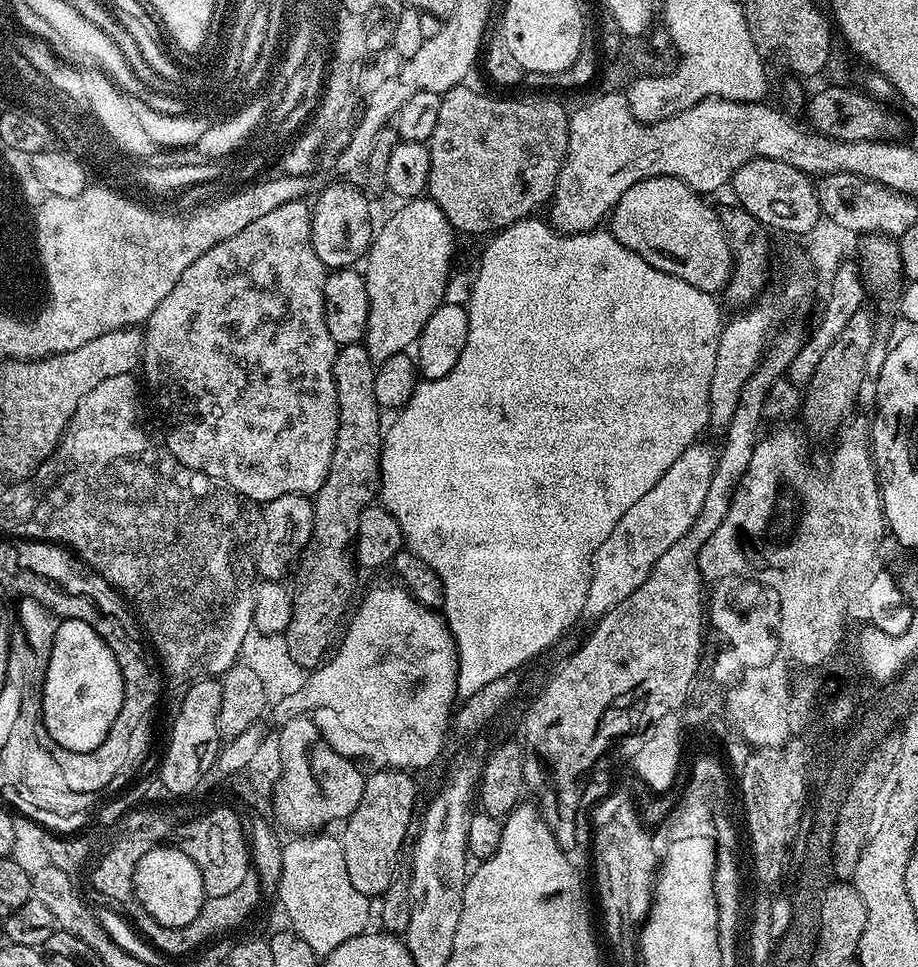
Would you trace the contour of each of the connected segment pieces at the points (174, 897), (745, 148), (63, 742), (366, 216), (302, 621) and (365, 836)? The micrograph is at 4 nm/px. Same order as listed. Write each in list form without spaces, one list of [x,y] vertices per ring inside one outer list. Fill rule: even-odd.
[[[152,846],[143,857],[136,861],[136,873],[132,885],[136,891],[136,904],[149,912],[162,926],[181,928],[186,922],[194,922],[198,918],[198,910],[202,910],[205,902],[202,874],[198,866],[184,853],[183,847]]]
[[[619,91],[608,92],[597,100],[581,106],[568,117],[568,152],[564,156],[564,164],[560,167],[560,177],[556,183],[556,192],[552,195],[550,223],[557,232],[571,234],[574,232],[590,232],[597,227],[600,219],[611,213],[612,207],[622,198],[630,186],[655,176],[673,176],[682,183],[692,180],[689,186],[696,184],[694,191],[707,194],[716,192],[723,184],[731,181],[733,174],[751,160],[761,159],[756,152],[756,144],[760,144],[760,132],[768,128],[768,120],[760,120],[756,116],[756,103],[740,103],[738,101],[707,99],[698,101],[685,112],[658,121],[656,124],[644,124],[634,118],[627,106],[627,98]],[[724,128],[728,128],[728,148],[724,148]]]
[[[60,620],[46,663],[42,685],[44,728],[52,735],[52,744],[68,752],[89,752],[102,746],[124,701],[122,674],[110,646],[86,622]]]
[[[332,184],[324,188],[317,198],[316,204],[311,205],[312,209],[312,245],[318,254],[318,258],[324,263],[325,269],[335,270],[337,268],[350,268],[365,259],[366,253],[372,243],[374,235],[374,224],[372,228],[372,212],[368,209],[369,197],[359,188],[352,184]]]
[[[363,343],[337,347],[334,382],[340,413],[338,434],[334,438],[334,458],[330,458],[330,474],[326,474],[326,482],[322,482],[314,496],[312,539],[308,541],[295,569],[296,588],[294,586],[292,592],[292,613],[286,631],[287,655],[303,666],[316,666],[325,659],[333,643],[332,631],[340,619],[345,619],[353,603],[352,591],[356,588],[358,573],[353,541],[358,530],[358,518],[362,510],[377,499],[380,491],[382,409],[375,400],[376,372],[377,365]]]
[[[380,768],[373,776],[369,775],[364,781],[362,798],[358,806],[343,821],[344,836],[339,837],[340,845],[346,858],[346,874],[350,874],[350,882],[354,890],[369,898],[383,897],[397,875],[396,855],[408,836],[408,827],[412,824],[412,811],[416,808],[416,784],[411,780],[409,773],[394,768]]]

